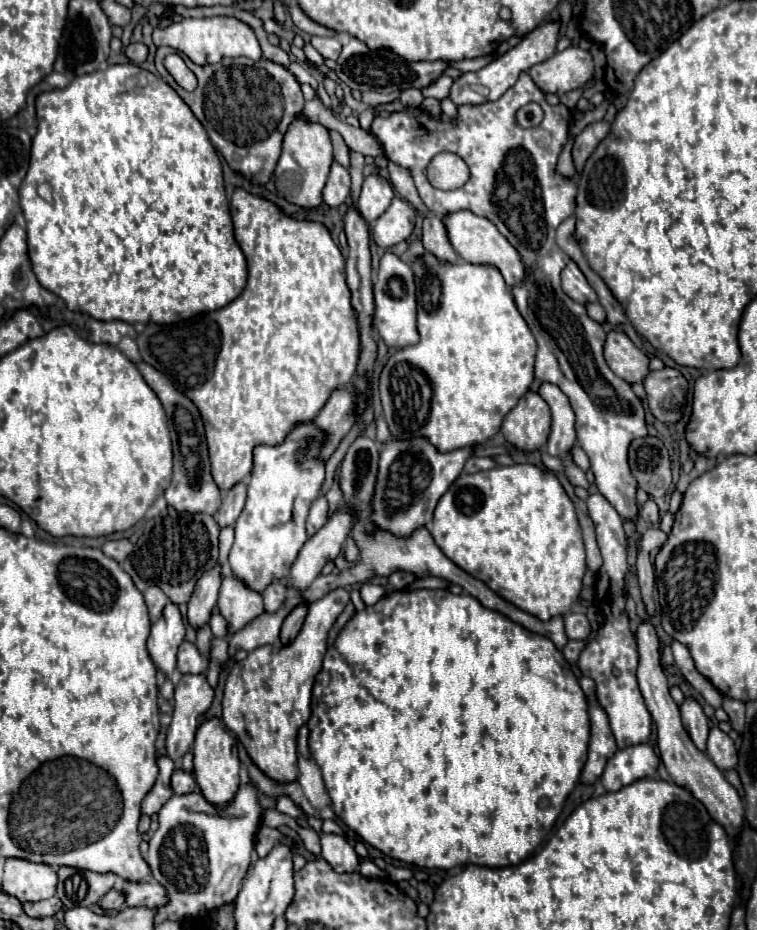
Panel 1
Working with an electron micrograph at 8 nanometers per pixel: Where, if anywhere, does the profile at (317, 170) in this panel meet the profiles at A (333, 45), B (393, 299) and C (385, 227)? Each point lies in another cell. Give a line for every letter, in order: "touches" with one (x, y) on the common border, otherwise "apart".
A: apart
B: apart
C: apart

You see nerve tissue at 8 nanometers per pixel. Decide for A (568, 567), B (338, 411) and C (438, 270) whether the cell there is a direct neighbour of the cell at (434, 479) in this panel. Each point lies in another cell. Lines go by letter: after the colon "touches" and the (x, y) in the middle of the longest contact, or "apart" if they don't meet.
A: touches (440, 498)
B: apart
C: touches (431, 444)

